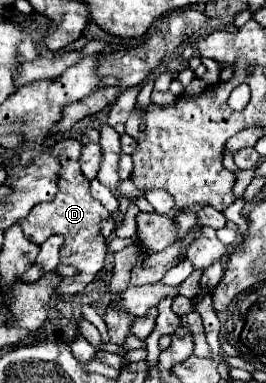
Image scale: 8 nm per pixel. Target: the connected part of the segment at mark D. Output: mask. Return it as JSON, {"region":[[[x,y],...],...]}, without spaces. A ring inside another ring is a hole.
{"region":[[[63,139],[53,147],[53,151],[58,152],[61,163],[61,169],[58,171],[58,193],[50,203],[36,205],[28,213],[28,217],[20,221],[20,225],[24,235],[32,239],[32,243],[44,243],[50,235],[64,237],[64,245],[60,247],[60,273],[64,283],[60,283],[54,291],[56,295],[72,295],[72,293],[82,293],[84,287],[104,267],[106,239],[100,233],[100,221],[106,219],[110,213],[106,213],[106,209],[92,199],[90,183],[80,171],[78,160],[82,149],[81,143],[74,139]],[[68,267],[76,267],[76,269],[66,271]]]}

